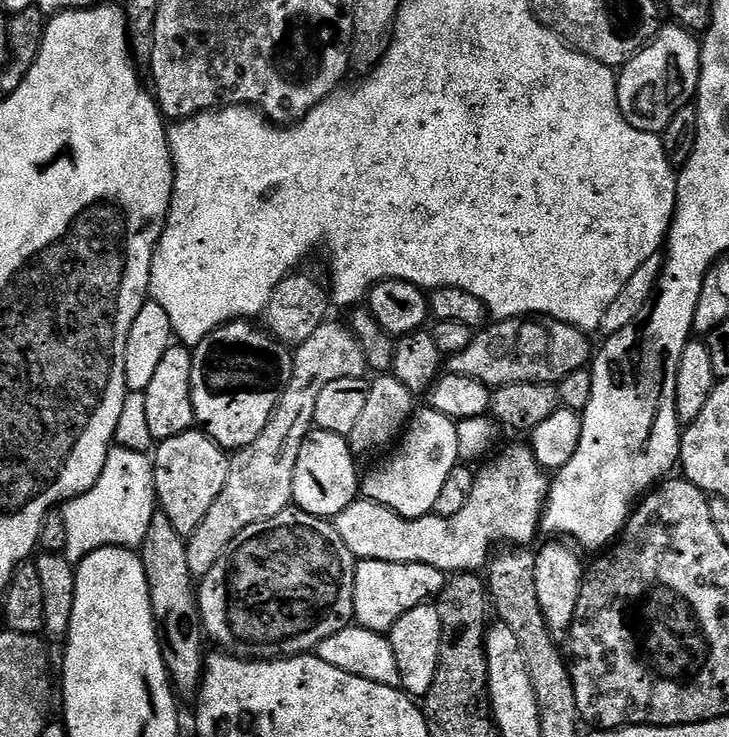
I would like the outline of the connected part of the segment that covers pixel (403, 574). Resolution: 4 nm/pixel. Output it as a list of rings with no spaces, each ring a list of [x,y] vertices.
[[[362,560],[354,574],[354,620],[357,625],[371,632],[387,634],[402,614],[414,610],[414,606],[435,601],[444,588],[446,574],[434,566],[403,564],[402,562],[378,562]]]

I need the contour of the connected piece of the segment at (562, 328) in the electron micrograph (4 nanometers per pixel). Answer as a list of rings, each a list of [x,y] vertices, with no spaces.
[[[515,316],[513,320],[496,320],[479,329],[473,335],[470,346],[466,346],[466,350],[447,357],[446,368],[453,376],[474,378],[493,390],[518,382],[559,385],[560,380],[566,378],[566,374],[574,374],[574,370],[585,367],[593,359],[594,344],[592,348],[588,340],[591,340],[589,333],[583,332],[581,328],[575,328],[549,316]]]

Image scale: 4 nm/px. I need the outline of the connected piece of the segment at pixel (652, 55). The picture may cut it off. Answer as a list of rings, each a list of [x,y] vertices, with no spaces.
[[[668,22],[639,54],[619,69],[616,81],[618,106],[630,126],[640,132],[663,134],[674,114],[693,103],[700,84],[701,47],[701,41],[688,29]]]

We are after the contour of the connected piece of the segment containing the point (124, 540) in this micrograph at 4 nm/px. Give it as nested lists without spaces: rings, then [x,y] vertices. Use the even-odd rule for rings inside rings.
[[[114,446],[108,452],[106,466],[102,466],[102,474],[98,474],[98,482],[86,490],[86,494],[75,496],[63,505],[64,512],[64,548],[62,555],[72,564],[79,564],[94,550],[103,548],[139,549],[146,538],[146,530],[150,530],[150,518],[158,511],[156,503],[156,469],[154,460],[148,452],[135,452]]]

